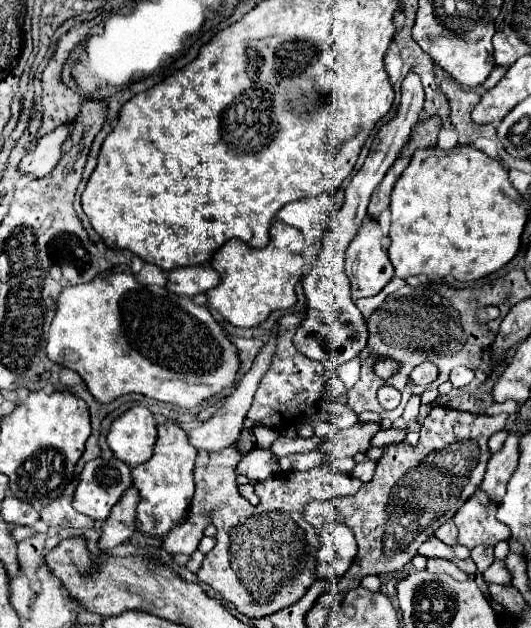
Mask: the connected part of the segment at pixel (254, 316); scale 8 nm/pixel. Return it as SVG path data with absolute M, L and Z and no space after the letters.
M274 221L270 227L270 243L264 249L252 249L240 239L226 241L210 259L212 269L220 273L220 285L206 291L208 309L224 317L236 327L256 327L276 309L288 309L296 303L294 287L302 277L304 239L294 227Z

